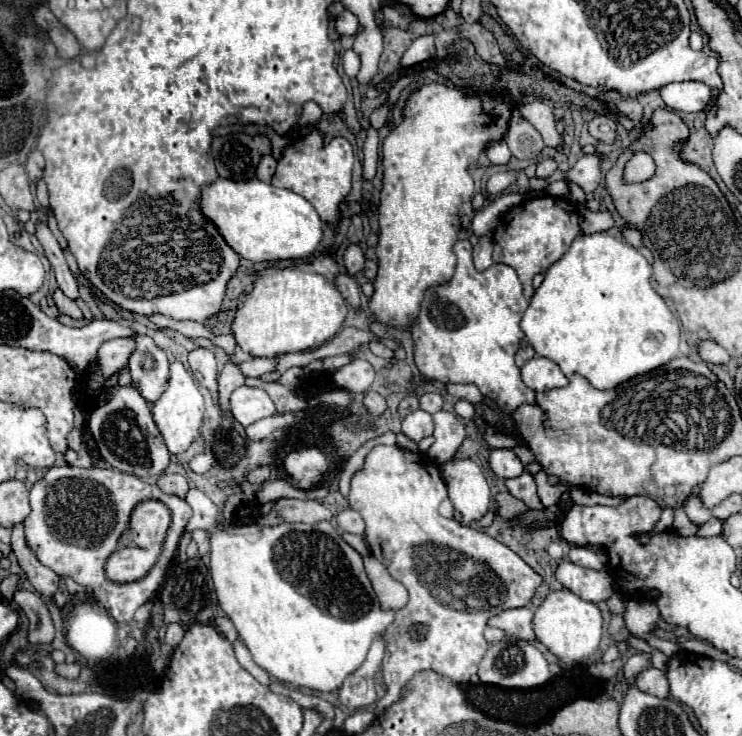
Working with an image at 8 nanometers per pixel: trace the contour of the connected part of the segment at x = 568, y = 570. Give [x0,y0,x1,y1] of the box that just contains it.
[555,558,615,602]

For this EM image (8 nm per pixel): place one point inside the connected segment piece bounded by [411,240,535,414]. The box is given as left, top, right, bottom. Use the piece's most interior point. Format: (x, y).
(467, 330)

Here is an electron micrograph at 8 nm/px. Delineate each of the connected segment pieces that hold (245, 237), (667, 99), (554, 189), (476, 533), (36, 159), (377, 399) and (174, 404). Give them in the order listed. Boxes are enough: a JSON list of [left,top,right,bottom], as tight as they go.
[[199,178,323,262],[659,82,711,112],[549,180,571,200],[349,446,541,714],[27,148,45,182],[363,390,387,416],[151,362,221,470]]

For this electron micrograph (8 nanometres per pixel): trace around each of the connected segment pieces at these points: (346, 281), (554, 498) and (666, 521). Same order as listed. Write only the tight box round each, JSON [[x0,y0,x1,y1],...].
[[335,274,361,310],[535,472,565,506],[655,508,675,532]]

